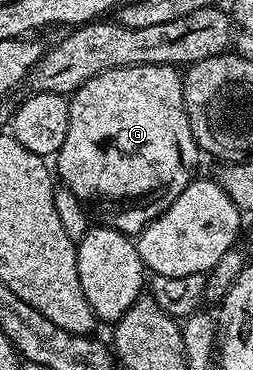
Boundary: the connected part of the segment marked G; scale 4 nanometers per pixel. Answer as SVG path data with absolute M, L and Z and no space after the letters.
M125 66L124 68L116 68L108 72L100 72L100 76L92 76L92 80L88 80L79 90L69 95L69 100L68 136L64 136L64 144L59 148L56 155L56 161L58 161L56 174L60 179L61 185L73 192L84 204L91 204L90 202L138 202L135 206L116 207L114 215L108 218L108 222L114 229L121 230L124 234L131 236L141 234L142 229L145 226L149 226L154 219L159 218L166 211L167 206L176 200L176 196L180 196L180 192L184 192L184 188L188 188L196 178L194 169L198 166L200 151L196 140L192 136L192 128L190 127L188 112L184 104L182 74L173 66Z

